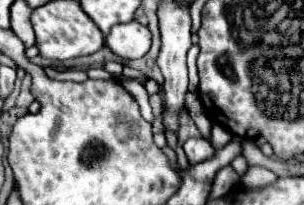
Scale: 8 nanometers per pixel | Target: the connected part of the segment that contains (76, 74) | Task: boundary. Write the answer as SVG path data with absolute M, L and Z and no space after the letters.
M48 67L46 73L55 80L61 81L74 81L74 82L84 82L88 79L87 74L84 71L68 70L68 71L58 71Z

